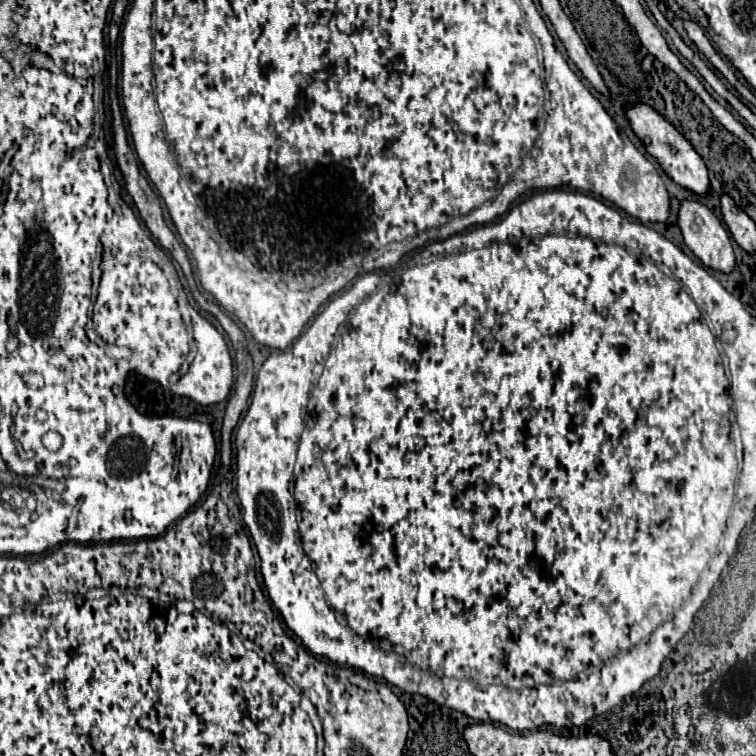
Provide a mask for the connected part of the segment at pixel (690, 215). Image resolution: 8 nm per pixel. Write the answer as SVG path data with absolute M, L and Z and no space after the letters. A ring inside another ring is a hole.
M684 201L682 207L680 207L678 225L682 229L684 243L702 261L704 267L710 267L710 269L722 271L722 273L732 273L734 271L736 259L734 259L730 235L728 235L728 231L722 227L722 223L716 219L716 215L706 205L696 203L696 201Z

